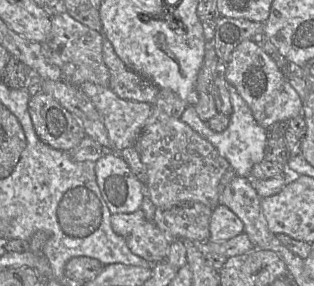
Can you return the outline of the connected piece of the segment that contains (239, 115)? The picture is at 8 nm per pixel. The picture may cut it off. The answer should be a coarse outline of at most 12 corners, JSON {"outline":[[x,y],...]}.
{"outline":[[235,87],[229,125],[215,132],[187,106],[180,119],[209,141],[238,176],[265,157],[268,130]]}

